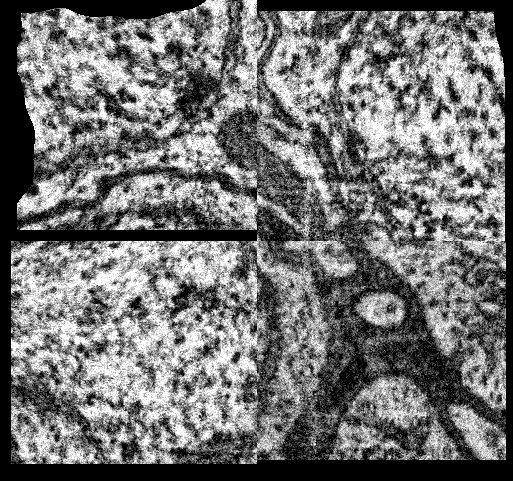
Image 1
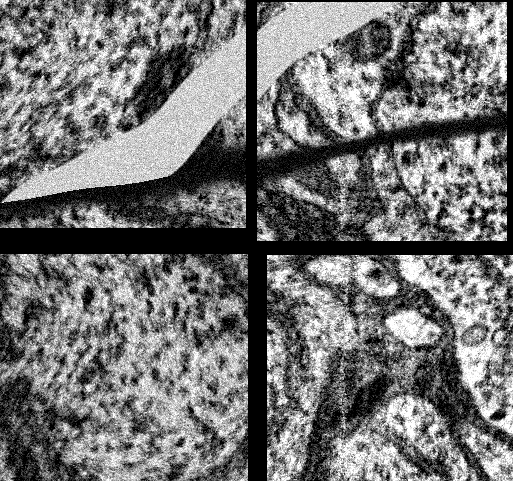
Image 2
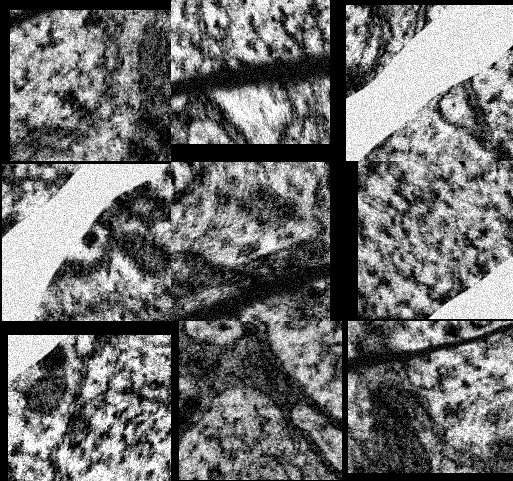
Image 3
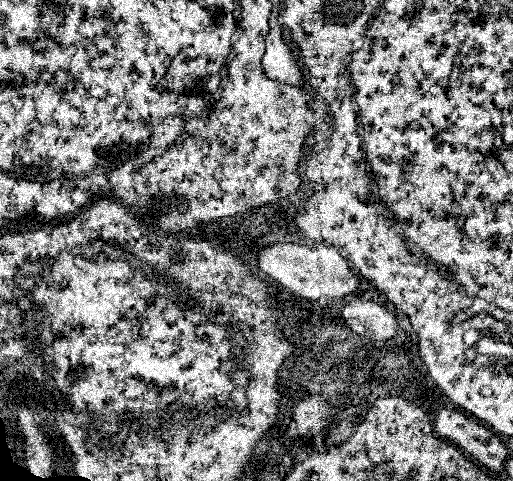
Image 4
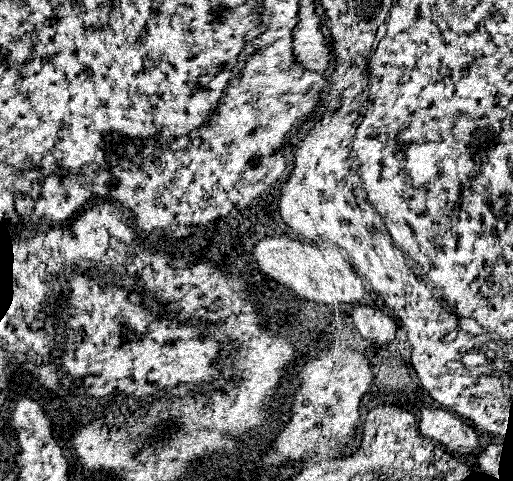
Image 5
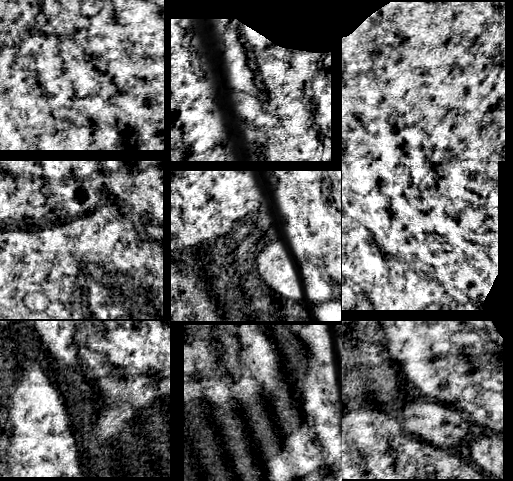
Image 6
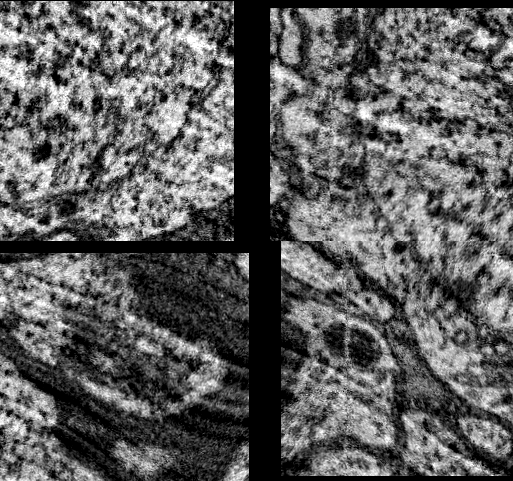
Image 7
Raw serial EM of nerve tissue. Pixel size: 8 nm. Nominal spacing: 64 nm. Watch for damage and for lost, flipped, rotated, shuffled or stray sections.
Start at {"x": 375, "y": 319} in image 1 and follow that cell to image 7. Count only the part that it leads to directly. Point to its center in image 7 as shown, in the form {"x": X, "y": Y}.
{"x": 377, "y": 307}

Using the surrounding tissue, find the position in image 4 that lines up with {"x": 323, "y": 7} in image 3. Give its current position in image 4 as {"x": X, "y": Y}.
{"x": 497, "y": 149}

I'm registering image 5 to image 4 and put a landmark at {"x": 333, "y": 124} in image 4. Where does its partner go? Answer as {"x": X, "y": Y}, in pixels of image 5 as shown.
{"x": 341, "y": 111}

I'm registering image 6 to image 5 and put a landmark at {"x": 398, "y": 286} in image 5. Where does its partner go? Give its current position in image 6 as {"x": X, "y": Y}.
{"x": 363, "y": 259}

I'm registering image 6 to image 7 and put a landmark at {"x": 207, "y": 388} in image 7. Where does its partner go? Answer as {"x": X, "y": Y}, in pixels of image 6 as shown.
{"x": 239, "y": 367}

